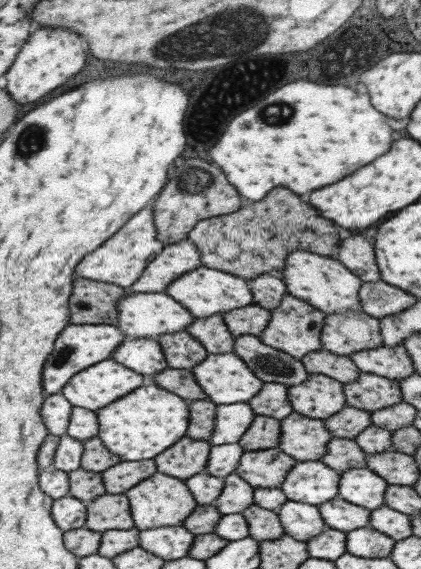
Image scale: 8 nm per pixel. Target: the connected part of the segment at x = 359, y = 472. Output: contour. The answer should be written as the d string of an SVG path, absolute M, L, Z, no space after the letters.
M366 466L363 468L353 468L343 471L339 475L339 485L337 485L337 495L345 502L360 506L368 511L379 508L385 504L385 487L387 482L374 472L371 472Z

